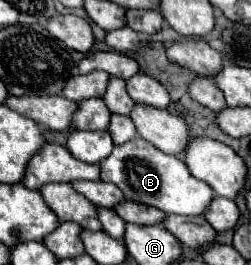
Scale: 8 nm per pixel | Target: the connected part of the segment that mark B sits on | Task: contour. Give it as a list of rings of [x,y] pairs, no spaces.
[[[140,136],[122,146],[114,146],[108,160],[100,164],[100,170],[102,182],[116,184],[128,200],[154,206],[166,214],[202,216],[208,212],[214,200],[214,190],[206,182],[194,178],[184,160],[164,154]]]

